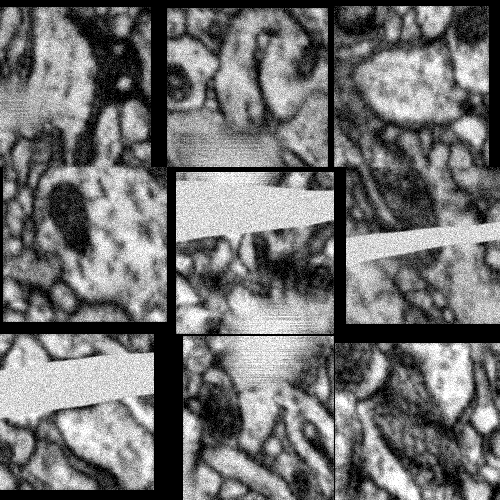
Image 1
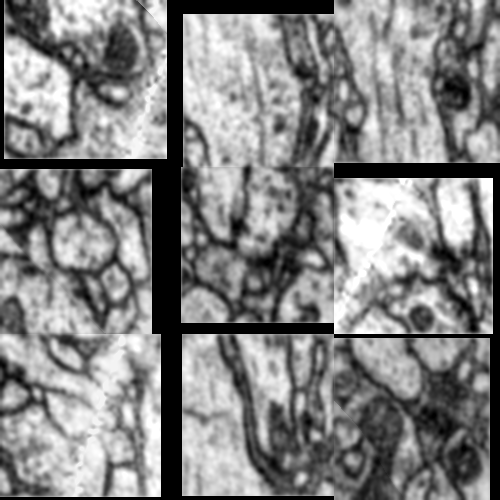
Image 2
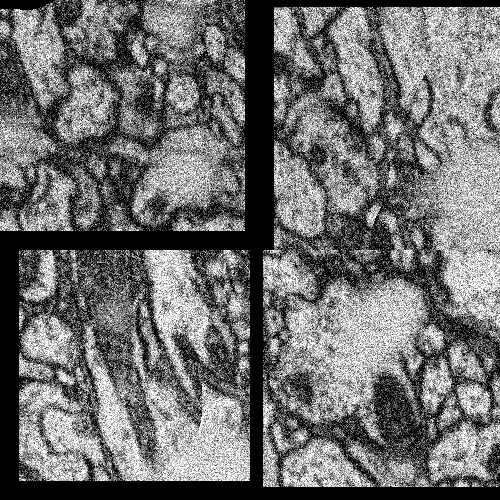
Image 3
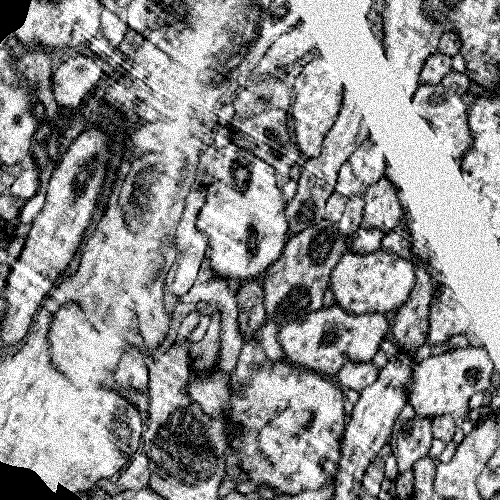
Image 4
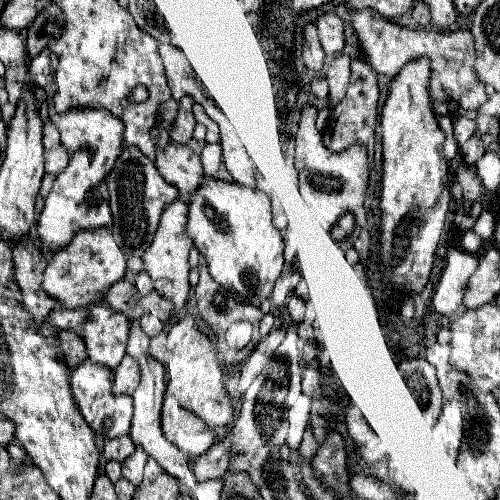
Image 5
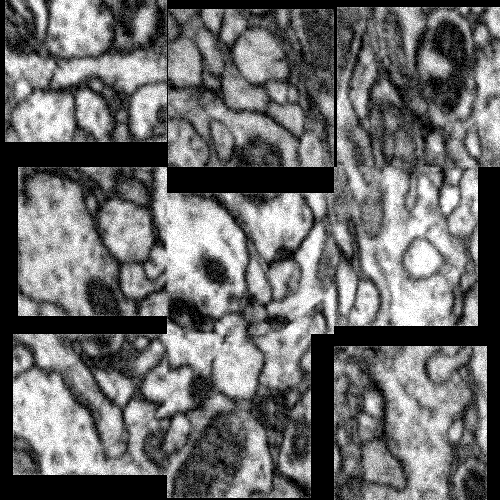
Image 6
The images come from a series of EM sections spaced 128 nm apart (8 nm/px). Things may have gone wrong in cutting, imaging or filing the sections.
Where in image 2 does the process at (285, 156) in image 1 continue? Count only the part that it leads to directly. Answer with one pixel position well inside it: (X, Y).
(97, 297)

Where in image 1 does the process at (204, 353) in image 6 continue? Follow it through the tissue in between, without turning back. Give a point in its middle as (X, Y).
(107, 438)

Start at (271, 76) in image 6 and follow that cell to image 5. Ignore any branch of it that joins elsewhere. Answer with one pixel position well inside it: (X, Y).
(386, 47)

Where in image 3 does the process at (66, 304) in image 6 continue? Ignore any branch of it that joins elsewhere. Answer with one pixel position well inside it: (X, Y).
(334, 369)

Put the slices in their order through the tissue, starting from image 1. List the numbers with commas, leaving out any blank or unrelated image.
1, 5, 4, 2, 3, 6

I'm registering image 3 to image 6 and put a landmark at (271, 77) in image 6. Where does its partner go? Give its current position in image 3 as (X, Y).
(51, 354)

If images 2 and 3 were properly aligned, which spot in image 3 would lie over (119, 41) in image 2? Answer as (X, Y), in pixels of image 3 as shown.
(398, 424)

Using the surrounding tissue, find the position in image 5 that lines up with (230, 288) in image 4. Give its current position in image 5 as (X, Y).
(200, 161)

